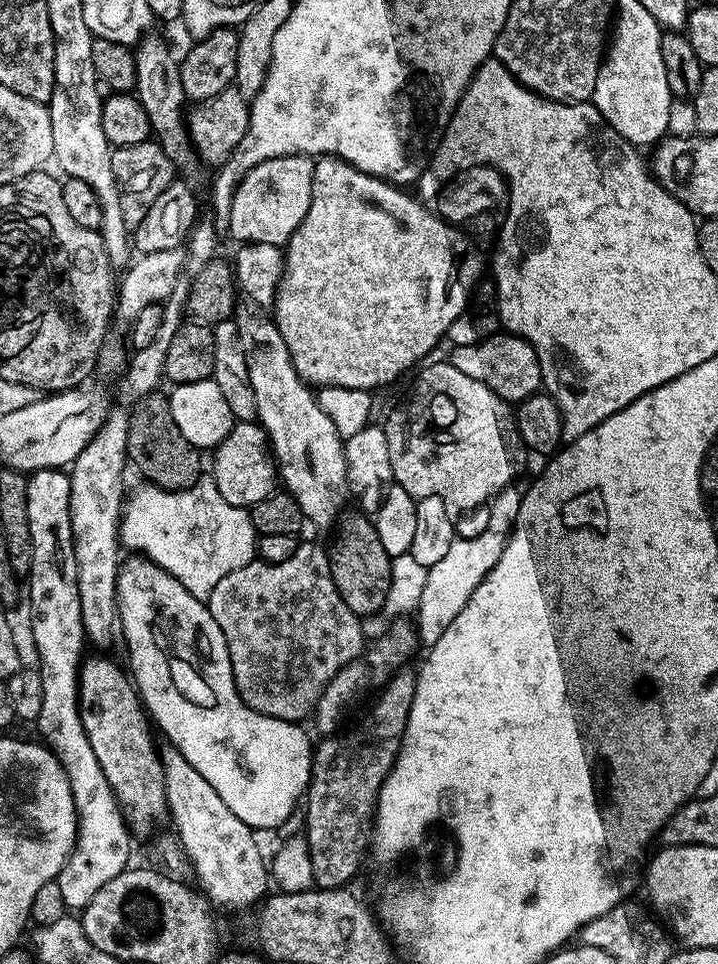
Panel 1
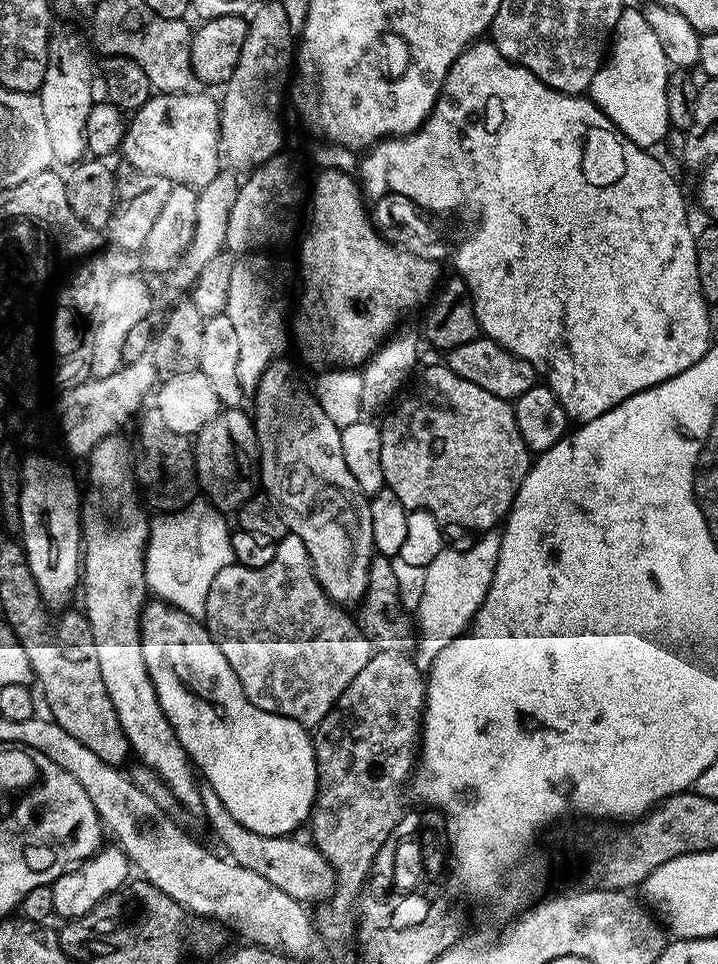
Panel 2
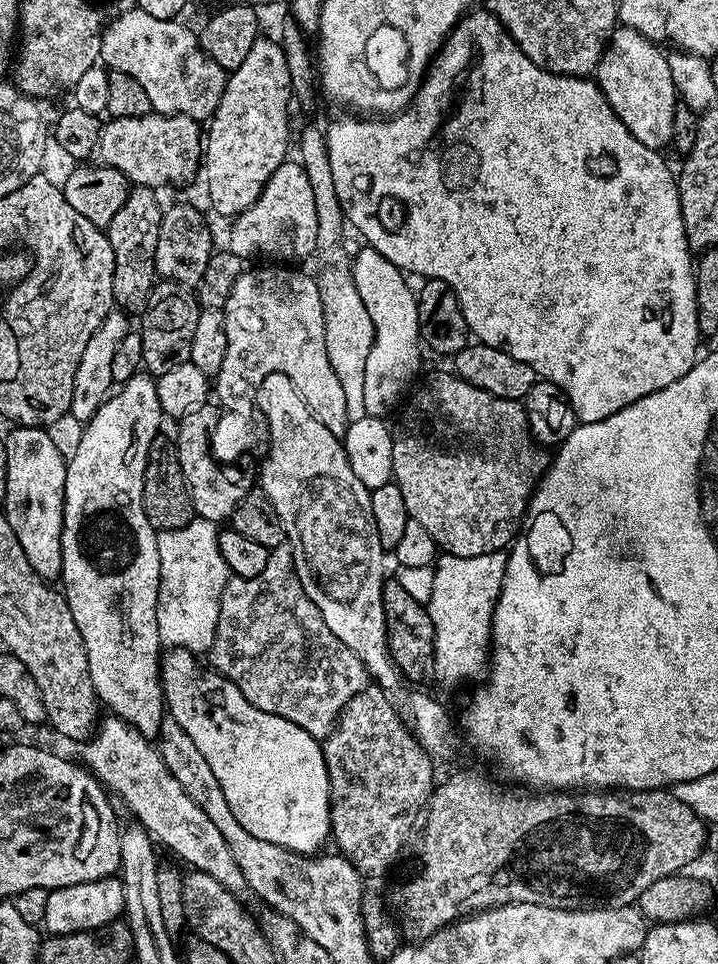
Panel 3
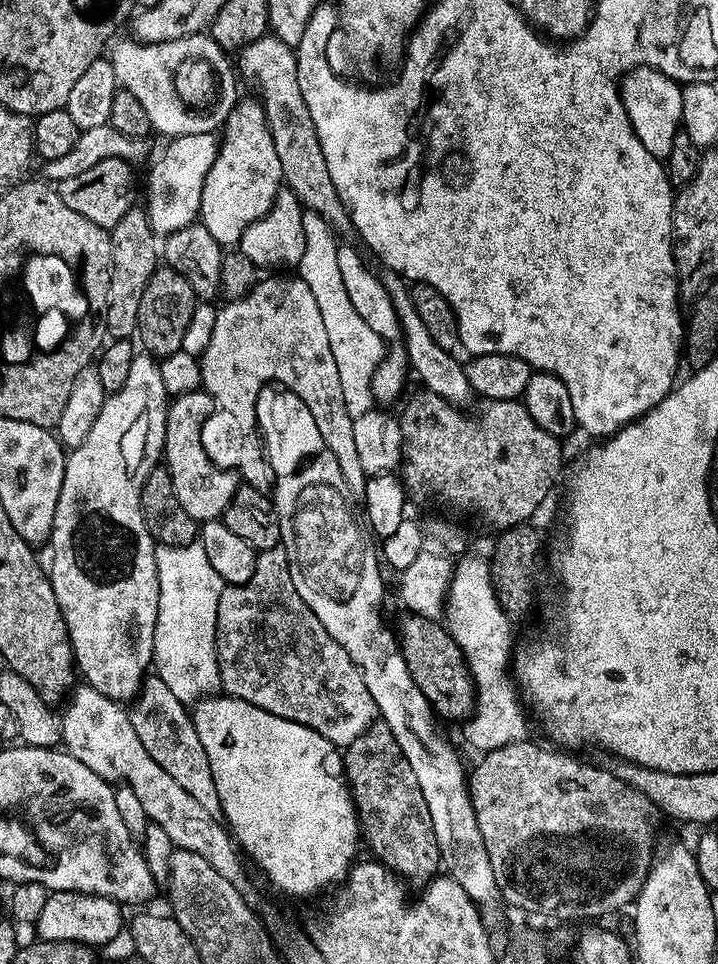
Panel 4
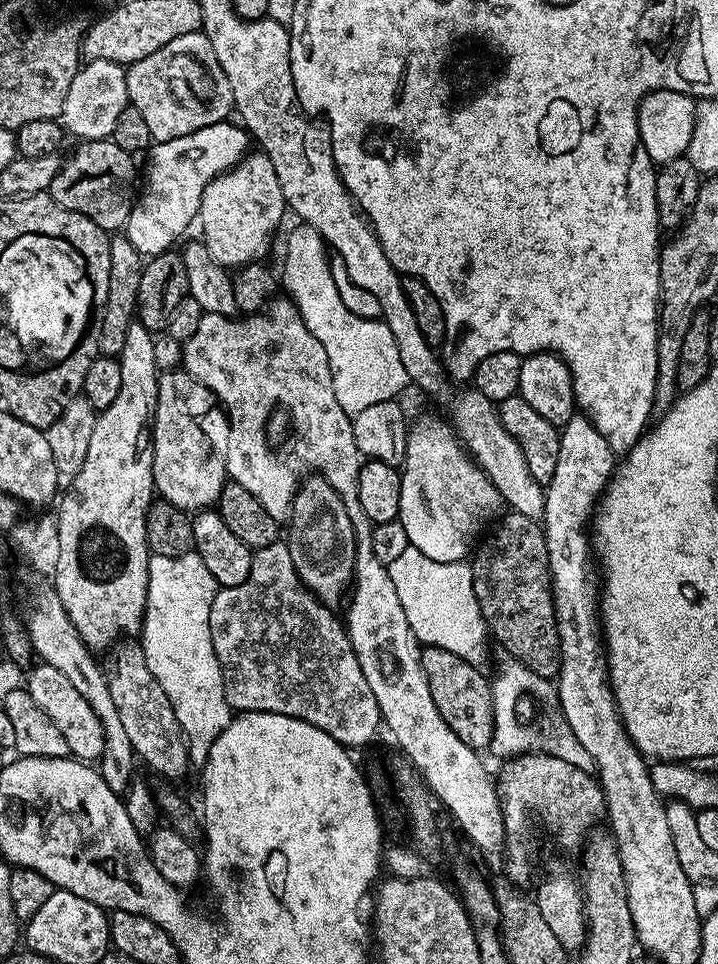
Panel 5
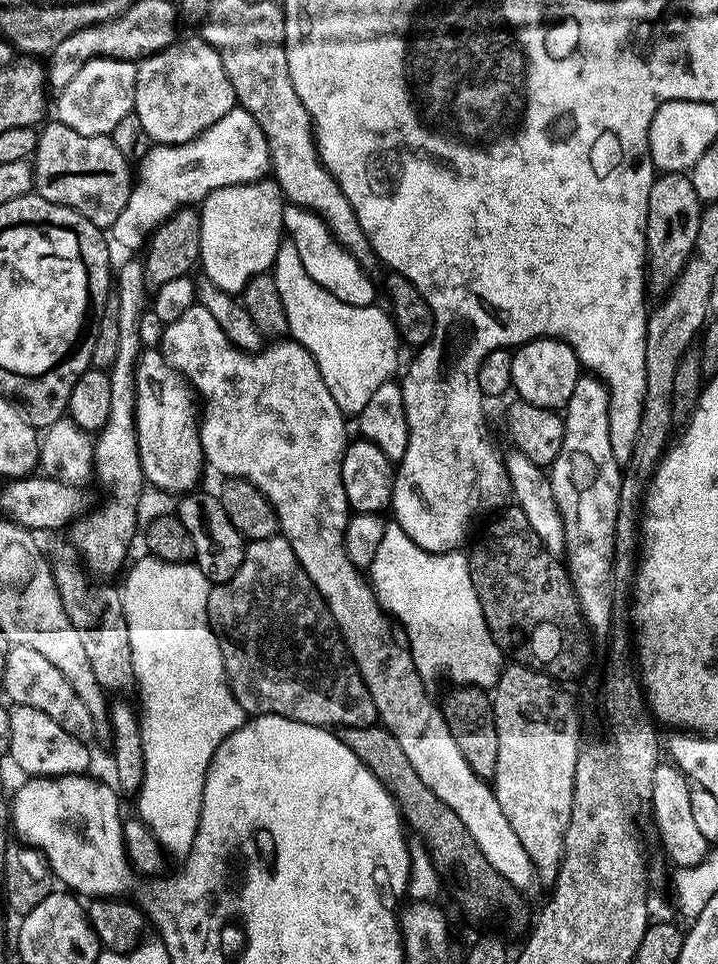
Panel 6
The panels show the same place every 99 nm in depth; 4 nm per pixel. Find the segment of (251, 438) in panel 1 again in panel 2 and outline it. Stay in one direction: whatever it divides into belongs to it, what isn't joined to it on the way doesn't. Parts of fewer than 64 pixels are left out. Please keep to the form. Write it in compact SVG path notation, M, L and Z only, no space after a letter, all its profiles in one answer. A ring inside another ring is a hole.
M228 410L206 422L200 431L194 436L194 449L196 458L196 474L199 487L204 492L208 491L217 508L225 513L235 513L246 501L252 499L258 488L260 470L255 463L248 464L244 468L244 476L236 465L236 444L232 441L232 435L240 424L241 413L236 410Z

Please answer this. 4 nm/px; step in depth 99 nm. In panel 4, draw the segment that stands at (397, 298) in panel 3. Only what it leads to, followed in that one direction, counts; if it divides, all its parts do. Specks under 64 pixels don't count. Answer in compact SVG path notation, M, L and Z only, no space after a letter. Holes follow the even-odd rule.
M343 247L340 249L338 258L339 273L342 274L343 285L346 286L347 297L351 305L358 312L358 316L373 330L378 333L385 343L390 344L385 351L383 360L374 370L374 377L371 378L371 394L373 401L380 406L390 406L402 392L406 382L406 376L410 374L408 355L405 352L403 343L398 342L402 333L400 323L390 296L384 286L383 279L368 270L357 252L352 248ZM392 342L396 344L392 345Z

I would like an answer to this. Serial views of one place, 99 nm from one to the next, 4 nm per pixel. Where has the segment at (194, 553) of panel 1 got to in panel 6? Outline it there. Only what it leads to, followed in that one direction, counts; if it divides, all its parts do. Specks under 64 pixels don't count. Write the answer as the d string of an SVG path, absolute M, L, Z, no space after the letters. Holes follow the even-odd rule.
M144 554L144 557L142 557L136 565L134 564L135 563L127 569L127 572L129 572L128 577L124 580L124 588L122 587L122 603L124 606L126 626L130 634L130 646L132 647L132 675L138 688L140 684L138 717L142 750L145 752L145 778L138 793L138 799L140 799L140 801L136 804L135 815L152 831L154 838L160 843L161 849L163 849L169 857L184 855L184 857L187 857L189 853L193 851L194 845L198 839L198 833L196 833L196 831L198 831L199 828L201 831L202 817L206 812L204 777L208 774L208 767L211 766L212 759L216 751L222 746L222 742L225 738L244 727L246 723L246 714L242 710L242 706L238 706L238 702L232 693L232 687L228 684L228 675L226 674L226 666L222 658L222 650L218 646L218 638L212 632L212 624L208 621L208 597L212 595L214 588L207 574L194 562L173 564L168 561L156 559L156 557L151 554Z

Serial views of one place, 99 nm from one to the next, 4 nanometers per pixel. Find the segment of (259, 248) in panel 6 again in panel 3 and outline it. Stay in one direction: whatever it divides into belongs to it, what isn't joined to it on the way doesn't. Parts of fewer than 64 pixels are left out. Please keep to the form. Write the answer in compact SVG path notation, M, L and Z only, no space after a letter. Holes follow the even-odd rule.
M256 40L245 61L229 73L218 110L209 119L206 132L202 168L206 170L206 188L213 208L220 214L234 218L249 209L263 192L268 179L286 159L288 152L288 110L292 107L293 92L287 57L279 41Z

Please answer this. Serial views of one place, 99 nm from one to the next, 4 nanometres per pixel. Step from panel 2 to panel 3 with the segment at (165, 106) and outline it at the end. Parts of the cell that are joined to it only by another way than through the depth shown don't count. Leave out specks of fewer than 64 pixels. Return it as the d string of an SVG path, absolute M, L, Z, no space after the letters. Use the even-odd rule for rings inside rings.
M151 112L142 117L111 117L101 127L96 158L108 168L118 169L127 177L129 183L137 187L156 190L159 189L158 186L167 183L188 182L196 172L199 173L202 164L200 128L199 121L188 115L162 115Z

